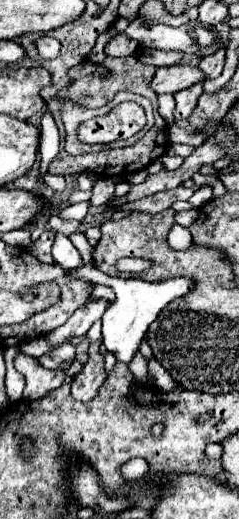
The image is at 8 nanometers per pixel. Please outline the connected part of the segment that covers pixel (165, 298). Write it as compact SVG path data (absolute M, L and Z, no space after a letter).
M82 265L76 269L80 277L86 277L88 281L96 281L96 283L104 283L106 287L112 287L116 293L116 303L112 303L106 313L102 315L102 339L104 345L110 353L116 355L118 361L122 363L130 363L134 353L138 351L138 345L144 337L144 333L148 331L150 323L158 317L158 313L174 299L180 299L184 295L188 295L194 289L194 281L188 277L172 277L166 281L158 281L158 283L148 283L142 279L122 279L122 277L110 277L104 275L102 271L98 271L94 265Z

